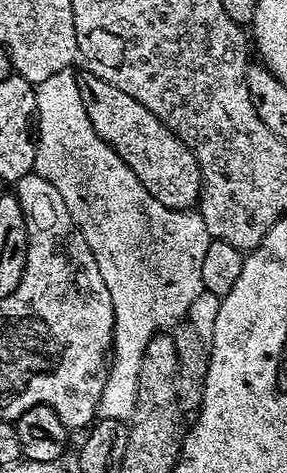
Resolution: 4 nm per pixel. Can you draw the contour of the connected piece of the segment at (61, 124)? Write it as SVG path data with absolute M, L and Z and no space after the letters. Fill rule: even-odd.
M67 70L52 74L50 78L36 85L36 106L38 114L36 117L36 143L34 145L34 172L40 178L44 178L48 182L52 182L52 186L56 186L56 190L60 190L60 198L64 198L64 206L68 206L68 210L72 214L74 223L81 228L84 238L88 242L88 246L92 250L92 254L96 258L96 266L100 266L100 275L104 278L104 286L108 286L108 294L112 294L112 310L114 311L114 338L112 341L112 355L108 360L108 371L106 373L106 385L104 386L104 394L100 394L100 402L98 403L98 420L124 420L129 421L134 407L136 406L136 394L140 390L140 362L144 362L144 354L150 339L159 331L155 324L150 322L152 318L152 286L150 286L150 278L148 278L148 260L146 260L146 244L138 244L138 218L134 212L134 200L132 194L141 186L140 178L136 178L136 174L132 174L132 170L124 162L124 158L120 158L120 154L116 154L116 150L108 142L102 140L102 135L94 128L94 123L90 121L90 115L86 112L84 106L84 98L80 98L80 86L78 85L78 76L73 71Z

